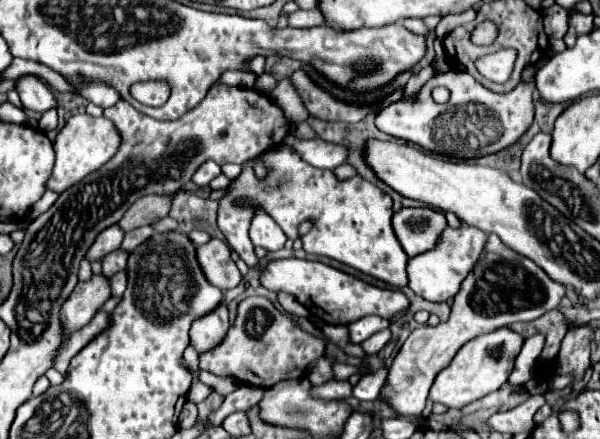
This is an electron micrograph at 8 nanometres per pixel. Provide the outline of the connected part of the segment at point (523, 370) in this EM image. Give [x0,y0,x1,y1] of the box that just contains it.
[507,336,543,386]

